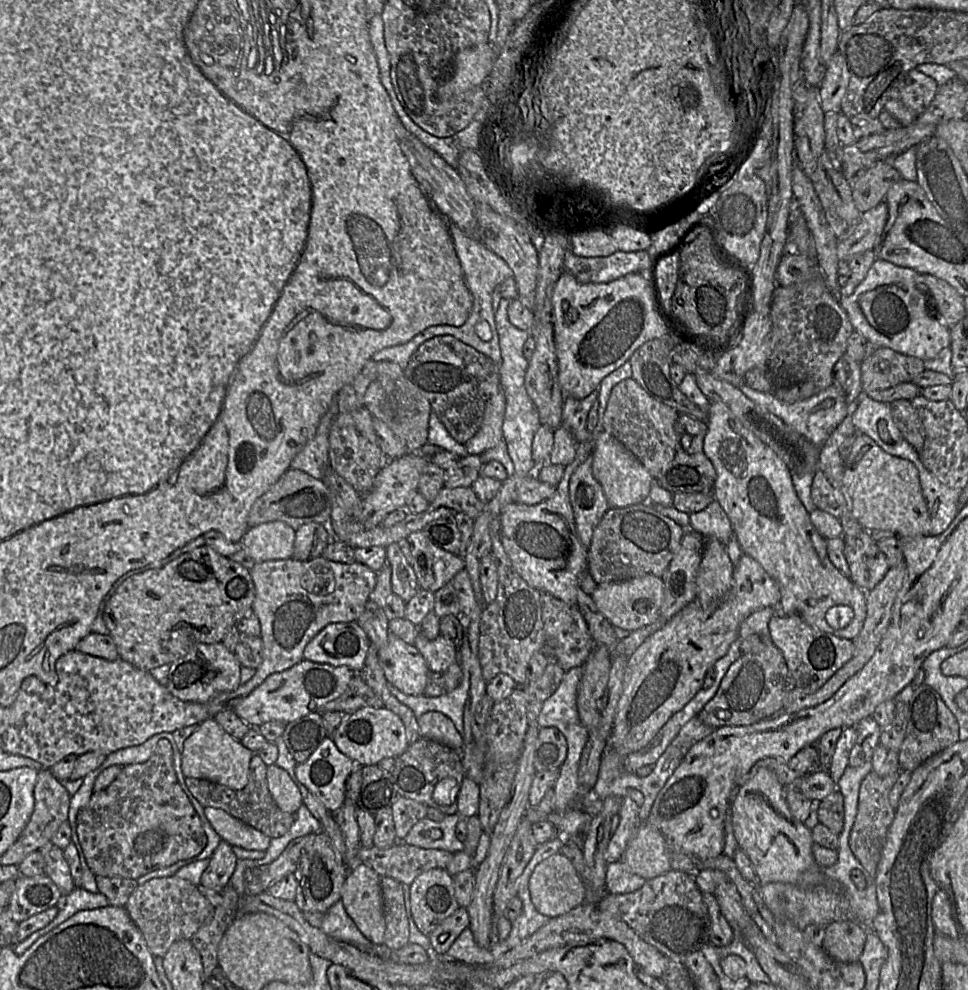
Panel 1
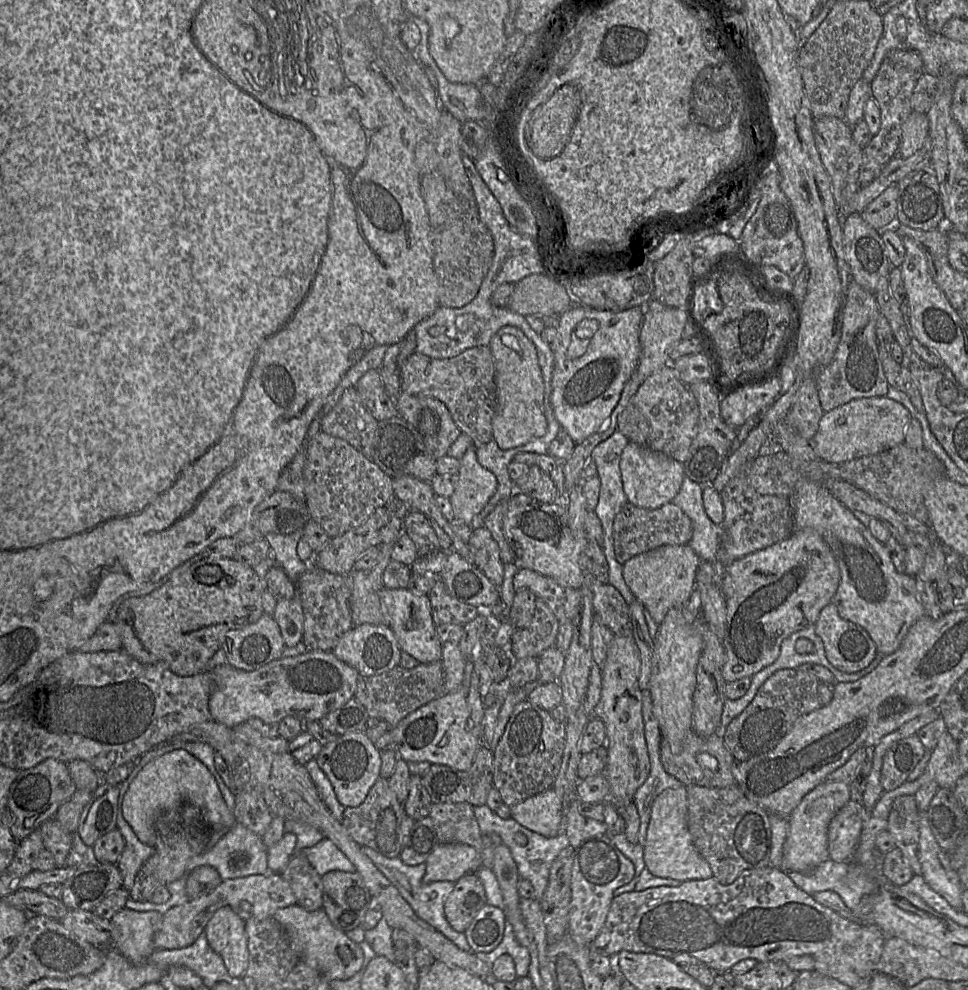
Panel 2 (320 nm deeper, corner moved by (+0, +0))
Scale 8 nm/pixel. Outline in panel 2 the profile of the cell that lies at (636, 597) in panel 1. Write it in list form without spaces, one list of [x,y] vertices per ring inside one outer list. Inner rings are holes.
[[[664,545],[641,553],[623,563],[623,577],[647,614],[661,624],[668,611],[687,602],[695,590],[696,574],[701,559],[687,545]]]

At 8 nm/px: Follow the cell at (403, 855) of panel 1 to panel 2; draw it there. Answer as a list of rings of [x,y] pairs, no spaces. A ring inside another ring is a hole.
[[[380,778],[370,789],[367,797],[357,807],[346,808],[341,824],[350,837],[361,847],[369,847],[388,858],[398,857],[403,847],[403,838],[397,838],[397,826],[407,816],[404,810],[404,802],[399,801],[391,790],[388,779]]]

